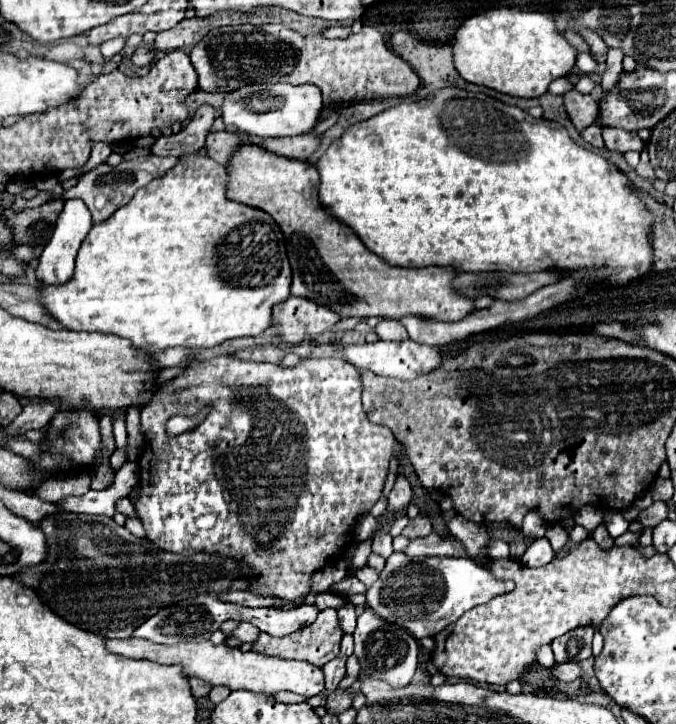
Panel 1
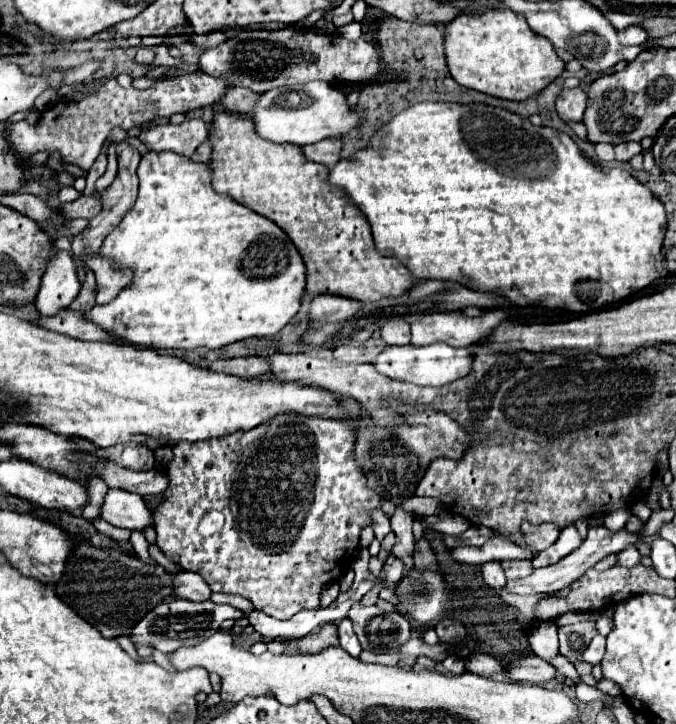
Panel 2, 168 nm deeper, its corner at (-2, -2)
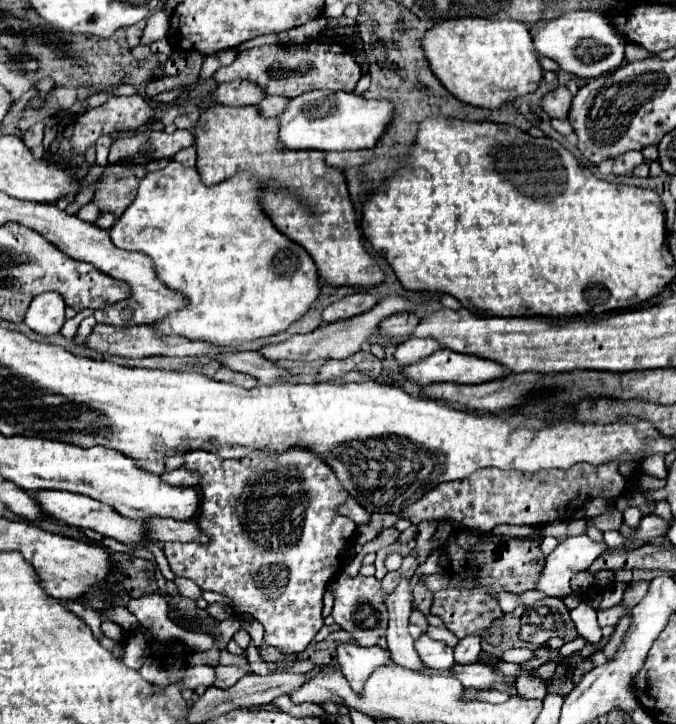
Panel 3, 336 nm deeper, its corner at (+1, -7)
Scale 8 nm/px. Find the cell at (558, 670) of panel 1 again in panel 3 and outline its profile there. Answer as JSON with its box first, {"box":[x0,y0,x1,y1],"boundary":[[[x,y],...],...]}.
{"box":[449,662,503,688],"boundary":[[[455,662],[449,670],[463,686],[467,688],[489,688],[491,682],[501,682],[503,674],[495,666],[485,666],[485,664],[459,664]]]}

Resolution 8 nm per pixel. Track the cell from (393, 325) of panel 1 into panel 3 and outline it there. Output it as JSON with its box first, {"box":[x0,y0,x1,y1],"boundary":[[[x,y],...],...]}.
{"box":[379,312,419,336],"boundary":[[[399,312],[399,314],[387,316],[379,324],[379,330],[385,332],[387,336],[409,336],[417,324],[419,324],[419,316],[417,314],[413,314],[413,312]]]}

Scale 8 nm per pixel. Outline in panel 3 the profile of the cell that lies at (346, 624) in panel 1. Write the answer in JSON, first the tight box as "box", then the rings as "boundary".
{"box":[337,644,391,694],"boundary":[[[339,644],[337,662],[355,694],[363,692],[363,684],[367,682],[375,668],[391,664],[389,650],[381,650],[379,646],[363,648],[359,644]]]}

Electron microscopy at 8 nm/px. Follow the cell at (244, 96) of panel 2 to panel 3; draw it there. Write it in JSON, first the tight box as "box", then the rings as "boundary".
{"box":[259,96,289,116],"boundary":[[[267,96],[259,108],[263,112],[263,116],[277,116],[277,114],[283,114],[283,110],[287,108],[289,100],[283,98],[283,96]]]}

